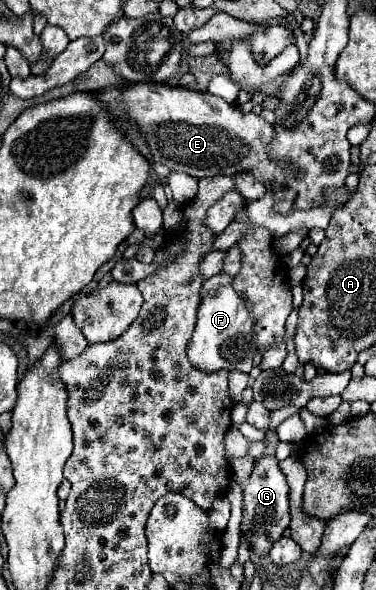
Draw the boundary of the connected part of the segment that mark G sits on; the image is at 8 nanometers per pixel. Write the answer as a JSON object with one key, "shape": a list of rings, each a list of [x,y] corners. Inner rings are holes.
{"shape":[[[265,456],[255,460],[253,474],[249,476],[243,490],[243,532],[249,540],[249,548],[257,554],[267,554],[275,540],[283,536],[289,528],[289,502],[287,502],[287,480],[279,470],[275,456]]]}

